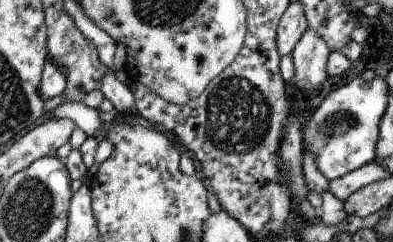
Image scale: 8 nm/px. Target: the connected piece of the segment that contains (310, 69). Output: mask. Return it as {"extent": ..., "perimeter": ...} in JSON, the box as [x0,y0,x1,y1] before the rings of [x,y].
{"extent":[289,28,329,92],"perimeter":[[[306,28],[290,53],[293,77],[289,84],[299,91],[314,92],[327,79],[325,63],[329,53],[325,41],[313,29]]]}

